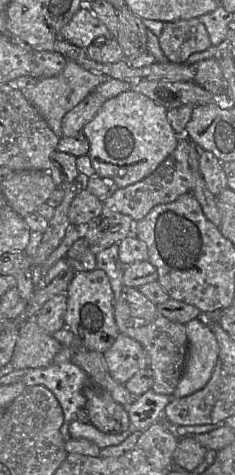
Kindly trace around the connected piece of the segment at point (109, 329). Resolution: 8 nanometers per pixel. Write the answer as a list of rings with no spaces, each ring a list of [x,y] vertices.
[[[99,268],[76,272],[68,285],[66,298],[65,327],[76,336],[81,347],[104,353],[120,334],[114,319],[114,295],[106,273]]]

